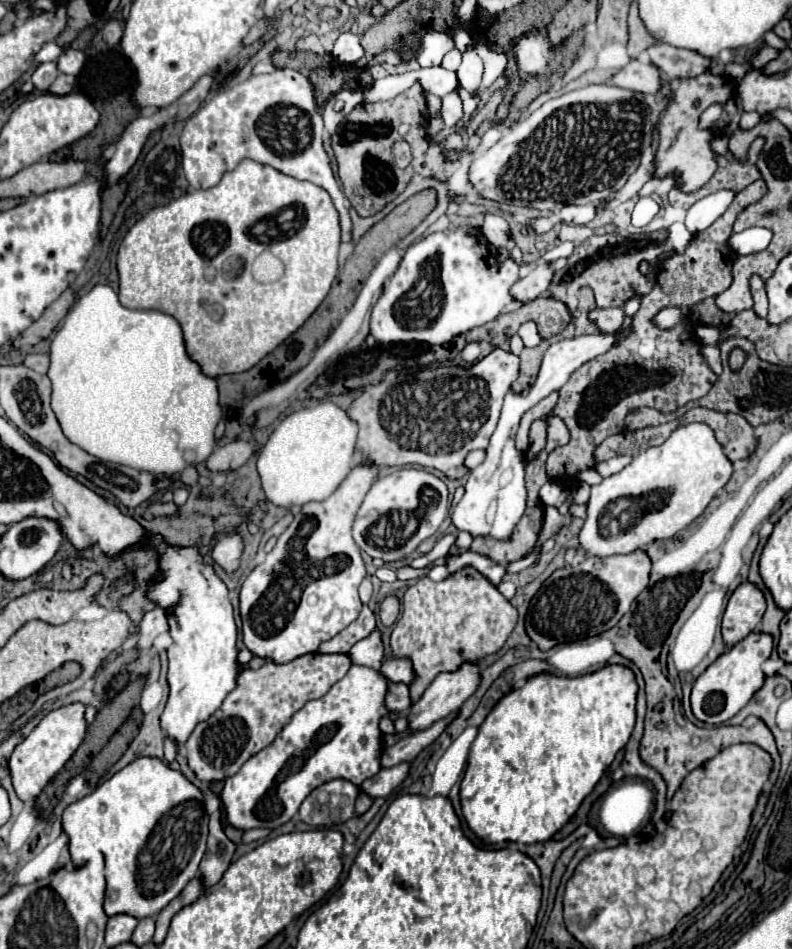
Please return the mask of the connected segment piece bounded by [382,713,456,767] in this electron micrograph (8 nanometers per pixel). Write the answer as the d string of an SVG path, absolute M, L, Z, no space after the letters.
M456 713L450 715L450 717L446 717L446 719L442 719L442 721L438 721L438 723L434 723L430 729L424 729L420 733L408 735L408 737L402 737L396 745L384 749L384 753L382 753L382 767L394 767L398 763L410 763L410 761L414 761L416 755L424 747L428 747L446 729L446 725L454 717L456 717Z

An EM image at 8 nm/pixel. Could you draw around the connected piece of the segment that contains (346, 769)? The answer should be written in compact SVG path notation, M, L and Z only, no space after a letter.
M388 657L382 663L382 671L352 665L324 697L308 701L296 711L268 747L250 757L234 777L224 781L220 799L228 825L240 831L256 827L276 829L288 823L310 791L322 783L342 777L360 785L364 779L374 777L380 771L382 753L378 721L388 715L384 705L388 683L384 683L384 679L410 685L414 679L410 659Z

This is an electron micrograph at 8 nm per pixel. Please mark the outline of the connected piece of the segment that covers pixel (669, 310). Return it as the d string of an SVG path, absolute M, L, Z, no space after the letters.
M666 307L666 309L662 309L662 311L654 317L654 321L656 321L658 327L670 329L670 327L682 323L682 311L680 311L678 307Z

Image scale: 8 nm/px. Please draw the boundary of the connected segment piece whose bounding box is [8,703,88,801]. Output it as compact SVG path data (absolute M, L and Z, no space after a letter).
M72 703L66 707L60 707L56 711L50 711L34 729L32 733L14 749L10 757L10 775L16 789L16 795L22 801L36 799L42 789L48 785L48 781L66 765L66 761L74 755L74 751L80 747L84 735L86 735L86 719L84 719L84 705Z

